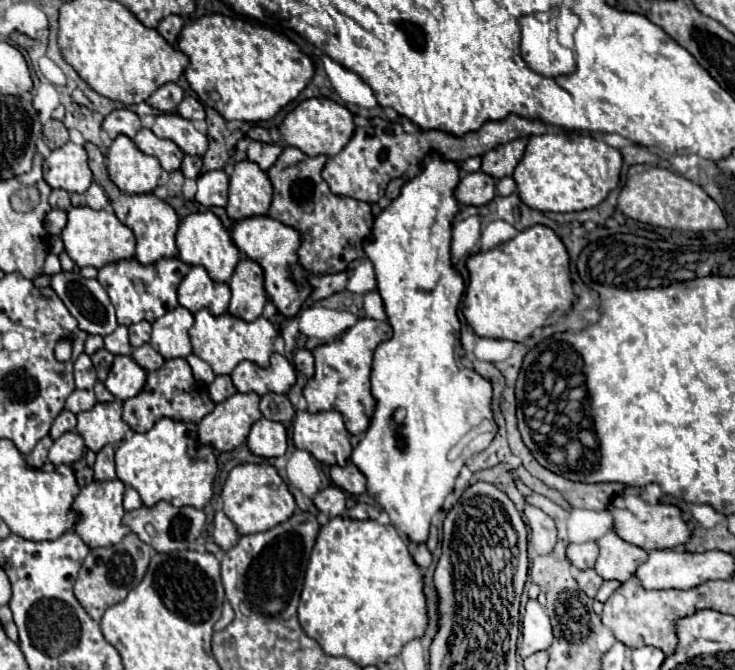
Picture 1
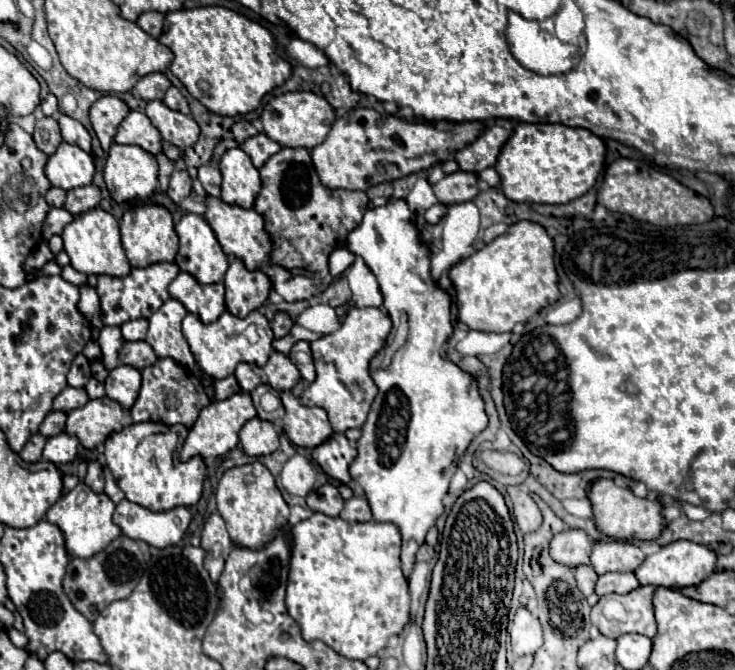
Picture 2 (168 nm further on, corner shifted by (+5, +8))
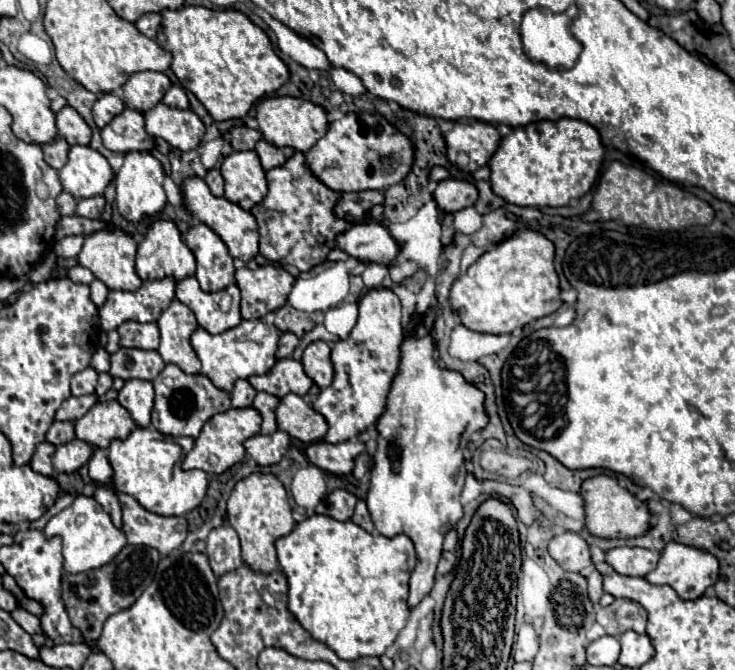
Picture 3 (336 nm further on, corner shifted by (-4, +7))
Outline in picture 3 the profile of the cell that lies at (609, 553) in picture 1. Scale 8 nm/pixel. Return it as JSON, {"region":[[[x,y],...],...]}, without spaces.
{"region":[[[617,547],[605,553],[605,561],[621,575],[645,577],[649,571],[655,569],[659,553],[641,547]]]}

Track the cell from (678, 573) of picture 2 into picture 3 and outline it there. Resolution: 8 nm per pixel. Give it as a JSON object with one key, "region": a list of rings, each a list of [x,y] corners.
{"region":[[[667,543],[667,547],[661,551],[661,559],[657,567],[645,579],[653,585],[669,585],[681,599],[695,601],[709,587],[715,585],[717,577],[719,577],[719,563],[711,553],[699,551],[697,547],[689,547],[681,543]]]}

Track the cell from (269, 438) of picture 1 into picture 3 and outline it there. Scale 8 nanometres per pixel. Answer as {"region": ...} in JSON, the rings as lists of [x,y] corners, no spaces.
{"region":[[[275,431],[271,435],[255,435],[245,443],[247,455],[259,465],[275,465],[283,459],[289,449],[289,435],[285,431]]]}

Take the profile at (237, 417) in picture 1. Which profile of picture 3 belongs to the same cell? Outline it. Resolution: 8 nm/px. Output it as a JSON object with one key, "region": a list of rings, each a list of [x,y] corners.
{"region":[[[247,407],[247,409],[229,409],[225,413],[213,415],[203,425],[201,435],[195,439],[193,451],[187,453],[187,457],[183,461],[183,469],[185,471],[189,471],[189,469],[201,469],[205,473],[217,473],[217,475],[223,473],[223,471],[227,471],[235,463],[243,461],[243,457],[245,457],[243,441],[249,439],[249,437],[253,437],[253,435],[257,435],[259,427],[261,427],[261,415],[253,407]]]}

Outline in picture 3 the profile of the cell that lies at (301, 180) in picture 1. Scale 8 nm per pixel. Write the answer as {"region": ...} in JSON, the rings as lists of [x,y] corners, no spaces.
{"region":[[[295,153],[287,163],[267,171],[269,193],[251,209],[259,225],[259,253],[279,265],[295,265],[299,271],[309,271],[327,259],[327,253],[337,247],[335,237],[349,227],[333,215],[333,207],[341,197],[325,187],[305,165],[305,155]]]}

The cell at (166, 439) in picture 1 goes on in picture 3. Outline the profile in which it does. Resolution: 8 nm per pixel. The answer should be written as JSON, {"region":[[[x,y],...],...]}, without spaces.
{"region":[[[137,427],[127,439],[115,439],[109,445],[109,463],[113,467],[113,485],[119,493],[135,497],[147,511],[157,515],[185,515],[195,509],[207,493],[207,473],[181,469],[181,447],[151,427]]]}

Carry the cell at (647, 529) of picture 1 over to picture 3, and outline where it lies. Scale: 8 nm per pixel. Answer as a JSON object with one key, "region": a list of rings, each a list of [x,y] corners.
{"region":[[[597,475],[597,477],[585,479],[579,493],[585,501],[585,527],[591,535],[627,539],[627,537],[639,537],[647,533],[647,529],[651,527],[649,523],[651,513],[647,505],[637,497],[633,497],[627,489],[621,489],[617,481],[609,475]]]}

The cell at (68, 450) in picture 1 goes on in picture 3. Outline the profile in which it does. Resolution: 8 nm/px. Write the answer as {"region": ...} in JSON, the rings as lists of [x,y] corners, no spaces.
{"region":[[[73,439],[73,441],[57,447],[57,451],[53,455],[53,467],[55,467],[55,471],[73,473],[89,461],[91,453],[93,453],[93,445],[89,445],[81,439]]]}

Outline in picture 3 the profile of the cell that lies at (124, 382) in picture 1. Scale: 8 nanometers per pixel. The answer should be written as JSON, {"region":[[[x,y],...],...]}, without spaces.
{"region":[[[141,379],[127,381],[119,391],[117,401],[131,413],[133,421],[139,427],[149,425],[151,409],[153,409],[153,385],[149,381],[141,381]]]}

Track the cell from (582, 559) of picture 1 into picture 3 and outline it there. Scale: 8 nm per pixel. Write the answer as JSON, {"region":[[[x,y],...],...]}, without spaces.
{"region":[[[565,531],[549,541],[551,557],[565,569],[565,571],[579,571],[591,565],[589,545],[585,539],[573,531]]]}

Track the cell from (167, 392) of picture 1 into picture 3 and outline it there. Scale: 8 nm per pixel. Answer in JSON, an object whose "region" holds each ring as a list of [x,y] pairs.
{"region":[[[165,365],[165,369],[155,377],[155,405],[151,413],[151,425],[171,437],[197,437],[201,433],[201,427],[205,421],[209,421],[213,415],[223,413],[231,409],[231,397],[229,393],[217,389],[205,375],[187,375],[177,365]]]}

